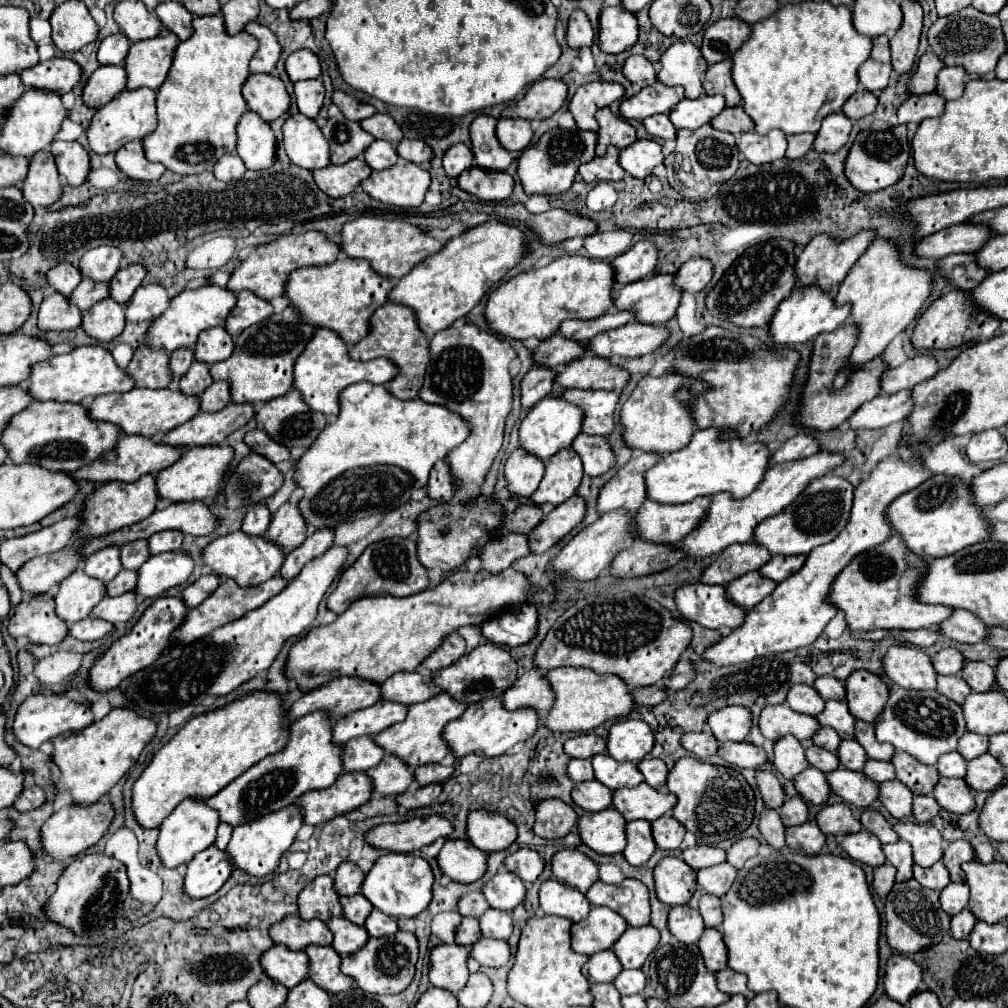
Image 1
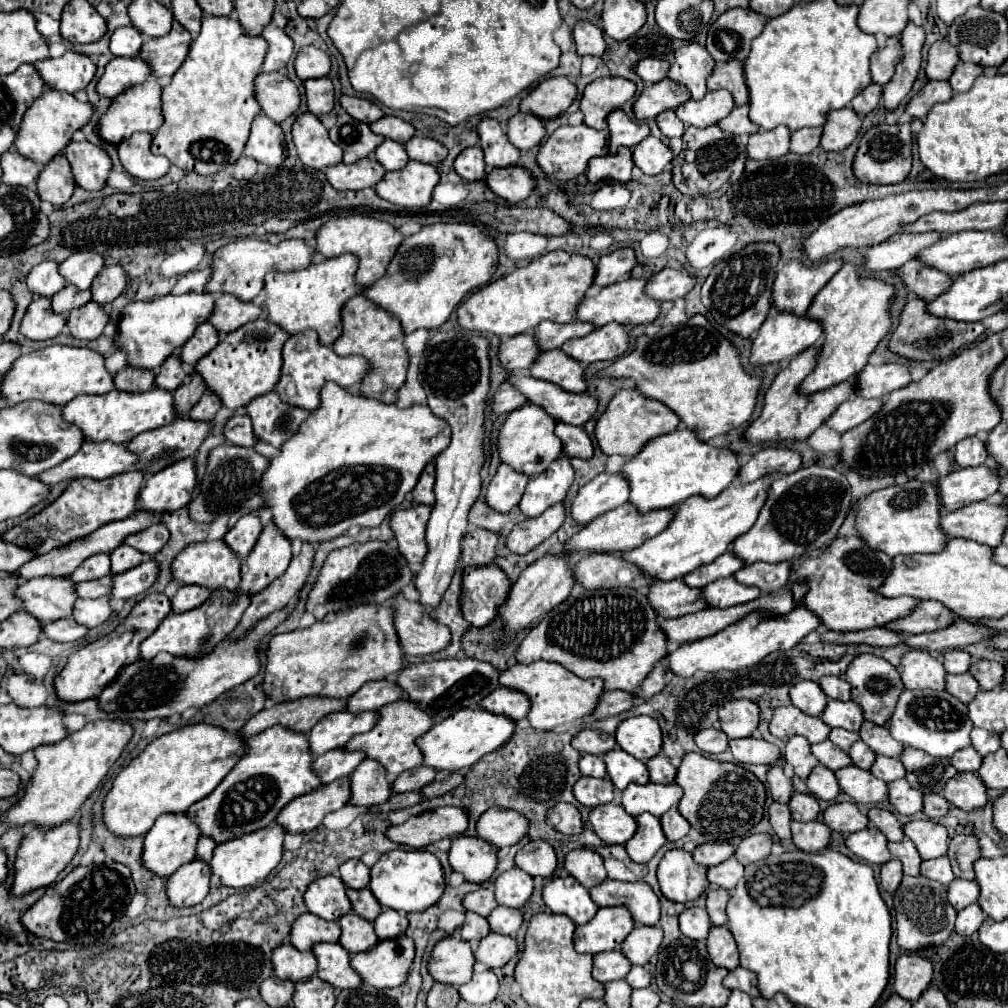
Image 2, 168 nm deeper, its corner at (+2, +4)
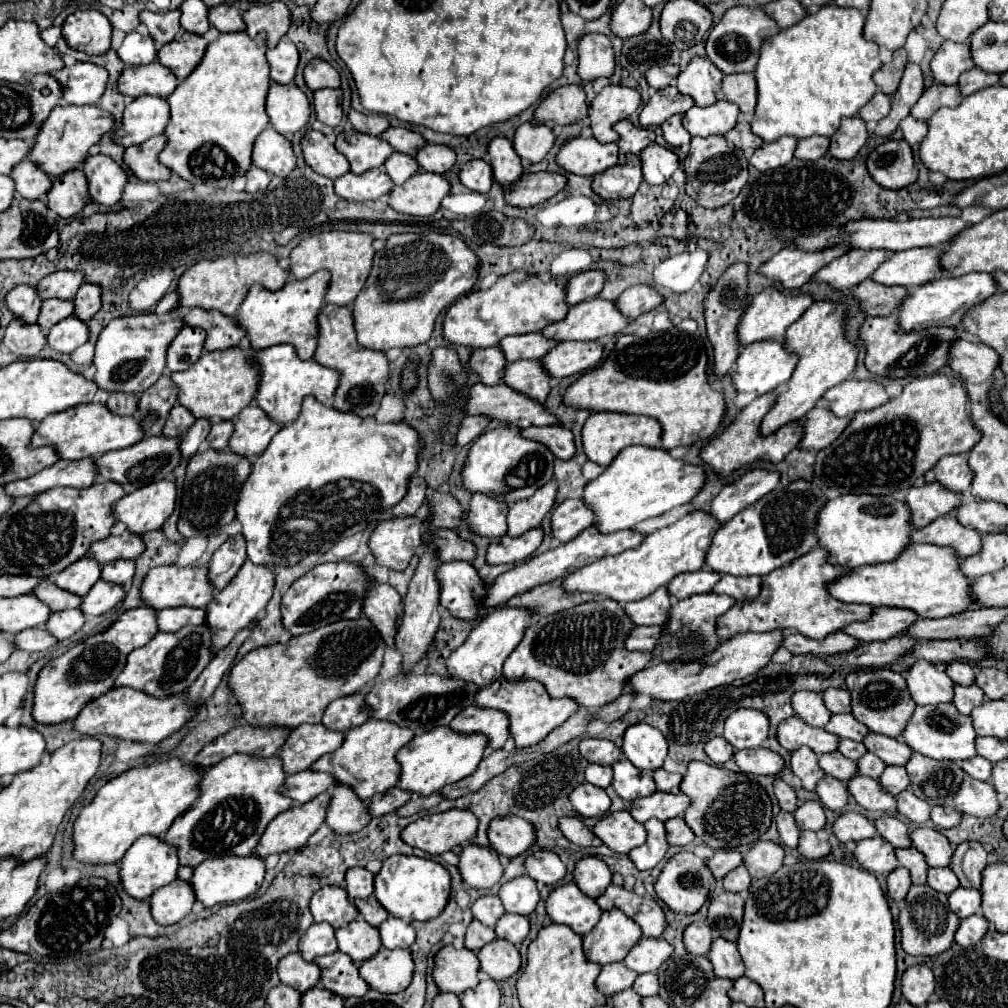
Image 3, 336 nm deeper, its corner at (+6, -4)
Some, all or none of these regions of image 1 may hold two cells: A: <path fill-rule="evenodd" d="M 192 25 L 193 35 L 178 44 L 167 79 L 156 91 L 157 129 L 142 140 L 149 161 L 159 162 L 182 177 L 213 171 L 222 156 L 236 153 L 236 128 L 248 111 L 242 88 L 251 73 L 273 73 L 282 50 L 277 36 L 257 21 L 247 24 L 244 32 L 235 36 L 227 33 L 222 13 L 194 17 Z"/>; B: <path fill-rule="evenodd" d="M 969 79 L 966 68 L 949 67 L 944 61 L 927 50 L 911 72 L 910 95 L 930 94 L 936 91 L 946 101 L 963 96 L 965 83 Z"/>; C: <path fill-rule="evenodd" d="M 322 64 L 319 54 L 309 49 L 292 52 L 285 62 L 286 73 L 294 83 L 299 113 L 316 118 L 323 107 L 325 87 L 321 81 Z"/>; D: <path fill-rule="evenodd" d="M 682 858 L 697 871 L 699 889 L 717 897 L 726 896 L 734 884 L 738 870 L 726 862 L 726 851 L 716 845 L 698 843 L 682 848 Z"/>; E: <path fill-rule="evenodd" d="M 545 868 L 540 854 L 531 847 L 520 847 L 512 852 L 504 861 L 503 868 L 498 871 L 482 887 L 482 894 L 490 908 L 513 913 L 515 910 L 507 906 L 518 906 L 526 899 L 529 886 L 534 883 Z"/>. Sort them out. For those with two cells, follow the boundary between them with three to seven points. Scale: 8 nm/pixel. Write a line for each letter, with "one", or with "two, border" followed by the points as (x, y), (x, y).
A: two, border (244, 31), (246, 30), (251, 33), (259, 43), (249, 63), (249, 70), (251, 72)
B: two, border (945, 66), (936, 75), (936, 90)
C: two, border (320, 78), (301, 77), (293, 82)
D: two, border (725, 861), (709, 867), (702, 867), (697, 871)
E: two, border (503, 868), (512, 871), (527, 886)

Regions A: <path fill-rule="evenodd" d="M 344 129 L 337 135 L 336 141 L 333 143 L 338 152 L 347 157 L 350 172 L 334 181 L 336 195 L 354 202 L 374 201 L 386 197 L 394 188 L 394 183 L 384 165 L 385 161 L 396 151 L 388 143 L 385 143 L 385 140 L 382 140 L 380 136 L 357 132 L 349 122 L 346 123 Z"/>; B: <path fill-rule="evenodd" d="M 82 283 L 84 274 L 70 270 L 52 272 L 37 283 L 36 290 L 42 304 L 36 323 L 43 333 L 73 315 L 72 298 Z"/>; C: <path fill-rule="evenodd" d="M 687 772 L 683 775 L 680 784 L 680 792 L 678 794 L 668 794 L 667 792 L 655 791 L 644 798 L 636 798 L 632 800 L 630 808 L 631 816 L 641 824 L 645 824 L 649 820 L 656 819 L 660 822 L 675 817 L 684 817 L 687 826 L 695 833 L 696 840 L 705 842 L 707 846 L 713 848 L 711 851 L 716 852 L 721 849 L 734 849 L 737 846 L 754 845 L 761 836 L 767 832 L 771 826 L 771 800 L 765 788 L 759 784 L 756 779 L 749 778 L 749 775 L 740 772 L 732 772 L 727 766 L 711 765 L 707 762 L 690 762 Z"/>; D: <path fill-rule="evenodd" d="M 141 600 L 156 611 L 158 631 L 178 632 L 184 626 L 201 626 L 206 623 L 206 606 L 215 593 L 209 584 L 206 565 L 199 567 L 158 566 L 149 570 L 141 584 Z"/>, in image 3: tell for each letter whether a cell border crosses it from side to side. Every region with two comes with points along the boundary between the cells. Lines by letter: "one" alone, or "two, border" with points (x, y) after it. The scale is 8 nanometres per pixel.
A: two, border (383, 165), (372, 167), (362, 173), (350, 172)
B: two, border (71, 300), (52, 297), (42, 301)
C: two, border (680, 792), (682, 791), (690, 800), (683, 814), (684, 816)
D: two, border (205, 609), (181, 606), (156, 611)

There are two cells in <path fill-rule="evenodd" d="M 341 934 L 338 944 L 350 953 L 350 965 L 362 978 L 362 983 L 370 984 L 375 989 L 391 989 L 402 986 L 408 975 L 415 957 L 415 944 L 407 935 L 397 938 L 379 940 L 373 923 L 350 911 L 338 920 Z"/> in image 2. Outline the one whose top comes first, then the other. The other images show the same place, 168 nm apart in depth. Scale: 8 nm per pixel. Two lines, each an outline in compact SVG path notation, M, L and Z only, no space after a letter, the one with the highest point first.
M353 911L341 916L338 923L341 930L338 944L350 954L366 952L380 941L373 923L357 916Z
M407 935L380 940L366 952L350 954L350 965L362 978L362 983L375 989L402 986L415 957L415 944Z

